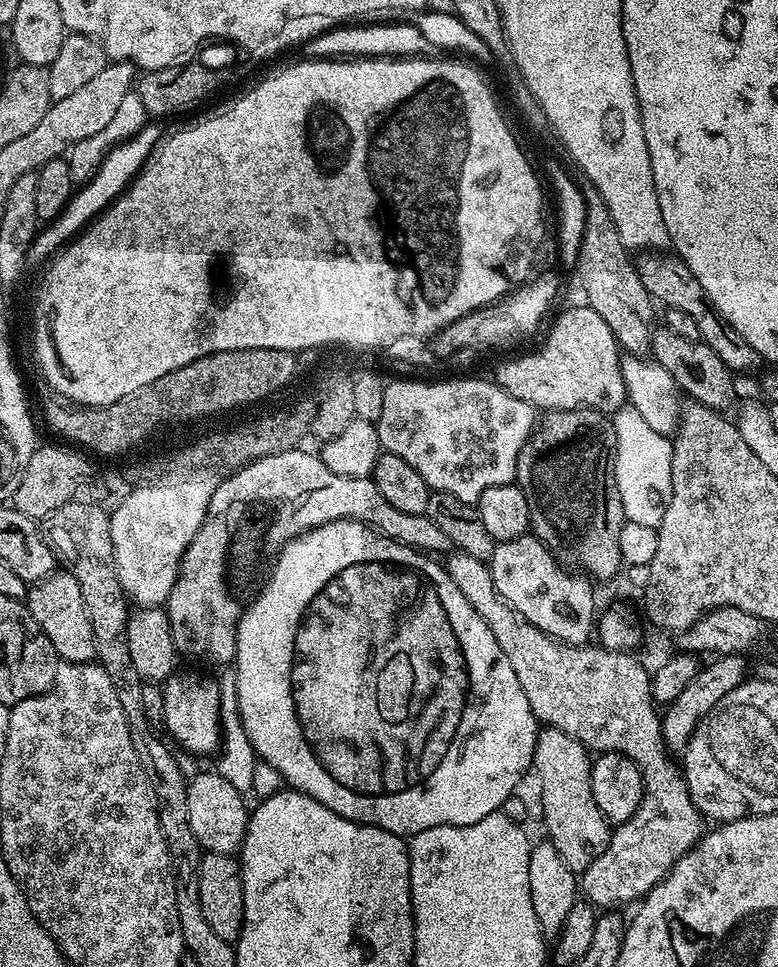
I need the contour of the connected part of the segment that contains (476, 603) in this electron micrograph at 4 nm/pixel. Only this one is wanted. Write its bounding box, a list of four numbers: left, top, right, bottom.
[446,550,702,910]

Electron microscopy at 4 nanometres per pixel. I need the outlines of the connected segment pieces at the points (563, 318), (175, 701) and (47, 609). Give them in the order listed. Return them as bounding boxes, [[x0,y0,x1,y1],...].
[[494,302,628,414],[163,671,221,758],[26,570,97,664]]

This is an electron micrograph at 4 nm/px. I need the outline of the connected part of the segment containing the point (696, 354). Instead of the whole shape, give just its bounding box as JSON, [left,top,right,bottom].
[651,326,736,410]

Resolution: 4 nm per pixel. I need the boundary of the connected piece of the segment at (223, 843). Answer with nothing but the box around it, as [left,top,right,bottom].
[186,770,249,856]

